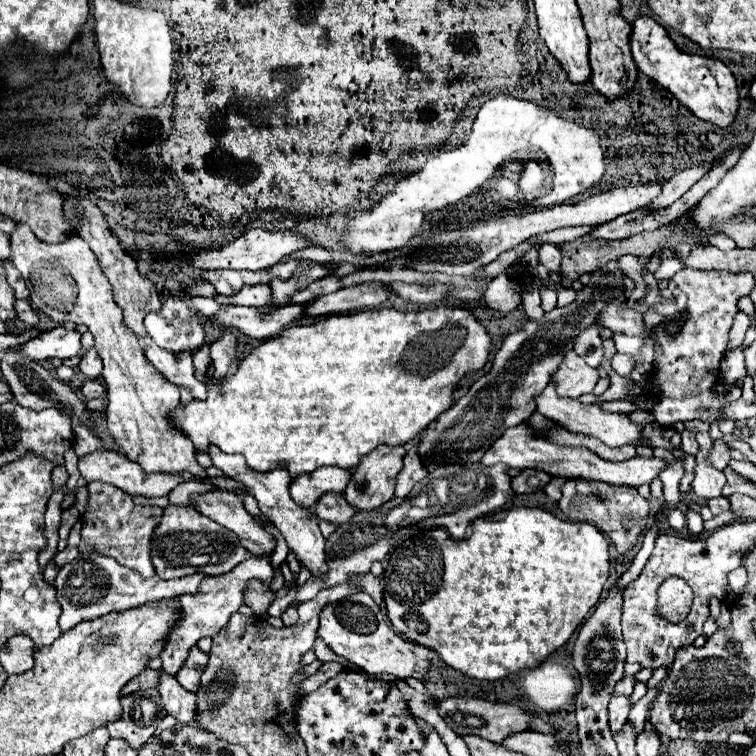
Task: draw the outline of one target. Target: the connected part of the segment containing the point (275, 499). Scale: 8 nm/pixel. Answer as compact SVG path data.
M213 444L209 448L209 456L211 456L215 468L223 470L223 474L241 482L247 488L247 492L257 498L261 512L279 528L279 532L287 540L291 552L309 568L309 572L313 576L327 574L327 562L325 562L325 550L323 550L325 538L321 536L321 530L317 526L317 516L307 516L309 508L303 508L291 500L291 496L289 496L291 476L287 476L287 472L283 472L283 468L277 468L275 472L251 472L251 468L247 468L243 456L227 456Z

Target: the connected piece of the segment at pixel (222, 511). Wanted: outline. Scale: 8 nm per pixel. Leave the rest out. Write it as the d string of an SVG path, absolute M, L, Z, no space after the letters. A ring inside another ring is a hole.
M207 492L205 496L199 496L199 500L195 500L195 510L219 522L227 530L233 530L241 538L241 544L249 550L249 554L263 556L263 552L275 550L275 538L255 522L255 518L245 510L243 500L233 492Z

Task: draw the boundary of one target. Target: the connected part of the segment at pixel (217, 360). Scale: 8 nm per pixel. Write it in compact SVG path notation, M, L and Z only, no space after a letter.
M225 332L225 336L215 342L215 346L211 348L211 360L215 366L211 380L225 378L225 374L229 372L229 366L235 362L235 350L237 350L237 340L233 332Z

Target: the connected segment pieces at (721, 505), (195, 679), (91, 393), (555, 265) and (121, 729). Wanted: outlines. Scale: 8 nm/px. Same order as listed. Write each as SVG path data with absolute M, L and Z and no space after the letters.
M711 498L711 500L707 500L707 506L709 506L711 514L717 516L717 514L729 510L729 500L727 498Z
M197 646L191 648L189 658L185 660L185 664L177 674L177 682L189 692L199 692L199 678L205 666L207 666L207 654L203 654Z
M87 380L87 382L83 382L83 386L81 386L81 394L83 394L87 400L91 400L91 398L103 398L103 396L105 396L105 388L103 388L103 384L99 384L97 380Z
M543 244L539 251L541 251L541 264L549 268L549 270L559 270L561 252L557 250L555 244Z
M125 702L123 704L123 716L115 722L115 724L107 724L111 738L123 738L131 748L139 748L139 744L145 744L149 738L153 738L155 734L155 724L143 724L143 722L135 722L133 718L133 702Z

